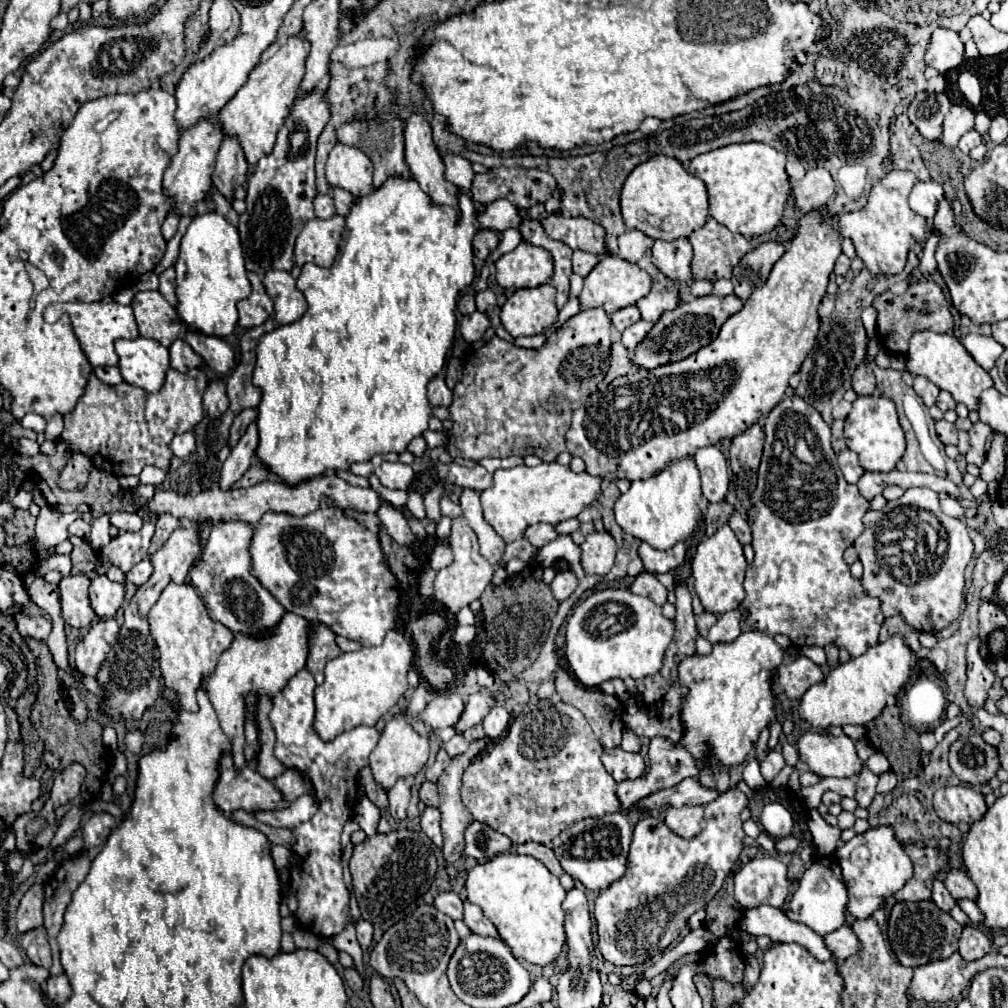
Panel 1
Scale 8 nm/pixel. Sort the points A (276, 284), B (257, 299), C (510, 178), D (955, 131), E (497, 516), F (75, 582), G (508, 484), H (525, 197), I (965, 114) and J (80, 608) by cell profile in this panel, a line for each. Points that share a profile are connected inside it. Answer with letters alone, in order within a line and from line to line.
A
B
C H
D I
E G
F J

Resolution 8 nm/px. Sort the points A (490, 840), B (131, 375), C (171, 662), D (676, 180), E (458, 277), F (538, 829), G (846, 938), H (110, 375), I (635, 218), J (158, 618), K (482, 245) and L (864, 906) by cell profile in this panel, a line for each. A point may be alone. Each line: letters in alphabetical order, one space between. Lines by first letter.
A
B
C J
D I
E
F
G
H
K
L

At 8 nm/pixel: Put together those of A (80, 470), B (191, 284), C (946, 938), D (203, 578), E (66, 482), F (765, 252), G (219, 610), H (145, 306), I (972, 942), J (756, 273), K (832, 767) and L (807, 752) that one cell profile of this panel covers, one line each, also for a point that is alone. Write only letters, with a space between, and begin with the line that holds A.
A E
B
C
D G
F J
H
I
K L

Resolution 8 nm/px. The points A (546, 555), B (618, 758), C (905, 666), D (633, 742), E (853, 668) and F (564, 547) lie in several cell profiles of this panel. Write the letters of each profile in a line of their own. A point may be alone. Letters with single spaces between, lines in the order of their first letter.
A F
B
C E
D

